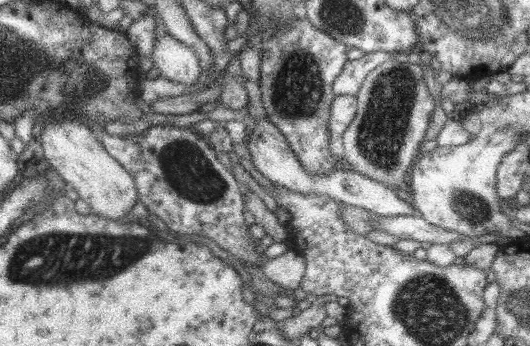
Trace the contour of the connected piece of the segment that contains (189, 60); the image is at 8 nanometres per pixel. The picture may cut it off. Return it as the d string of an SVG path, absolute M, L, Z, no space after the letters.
M168 34L155 38L151 57L160 77L181 84L187 91L200 77L200 63L194 50Z

